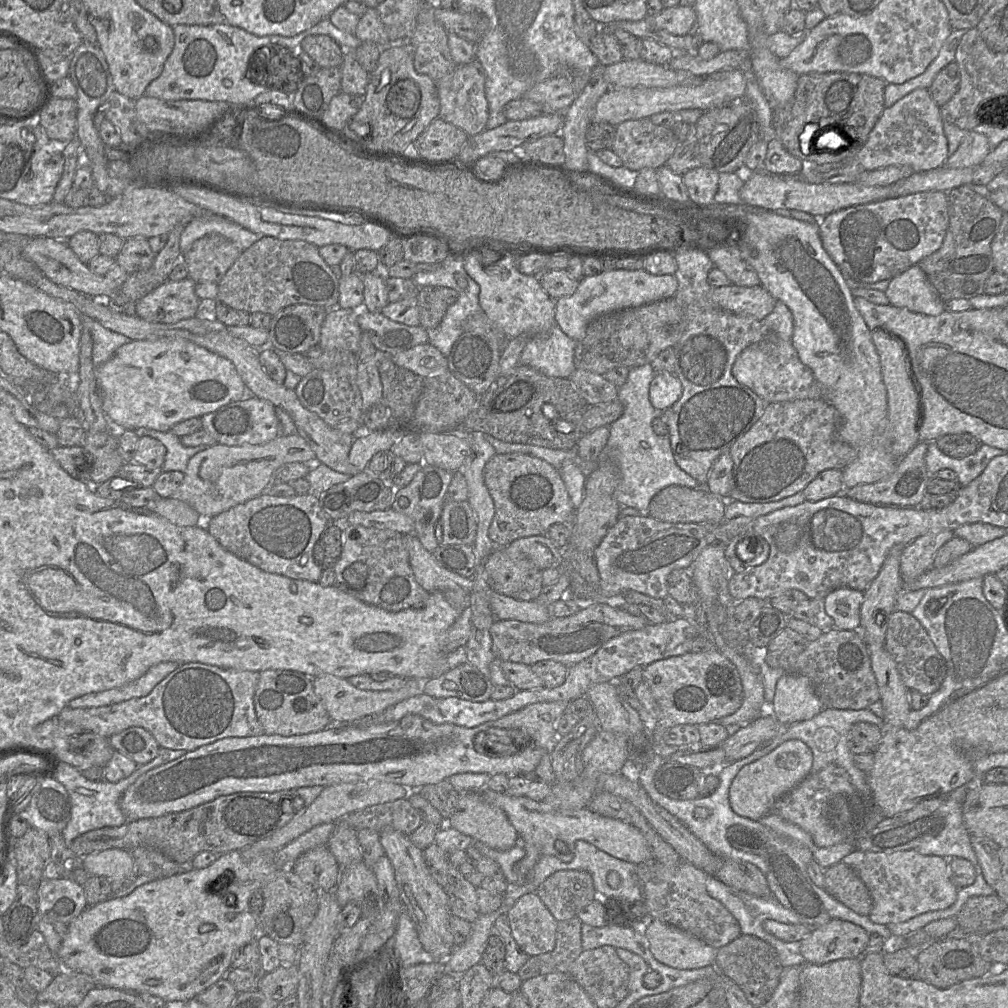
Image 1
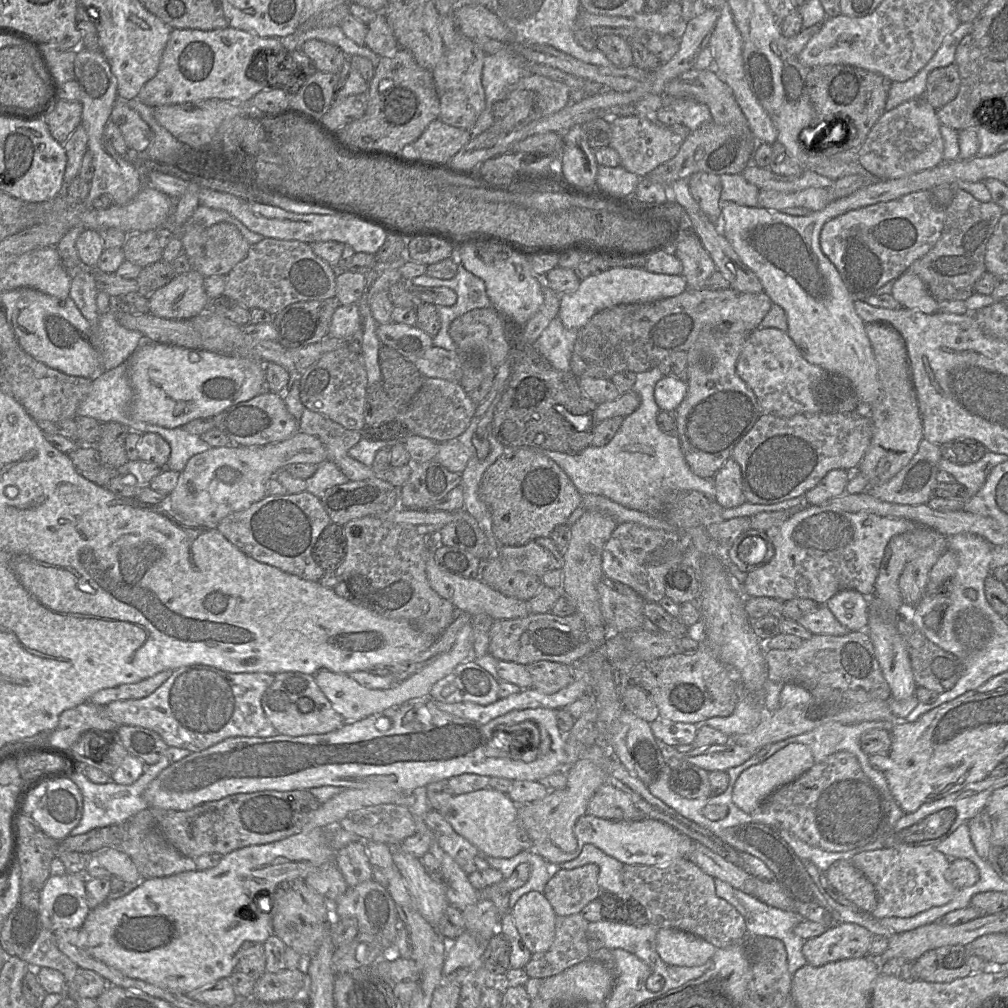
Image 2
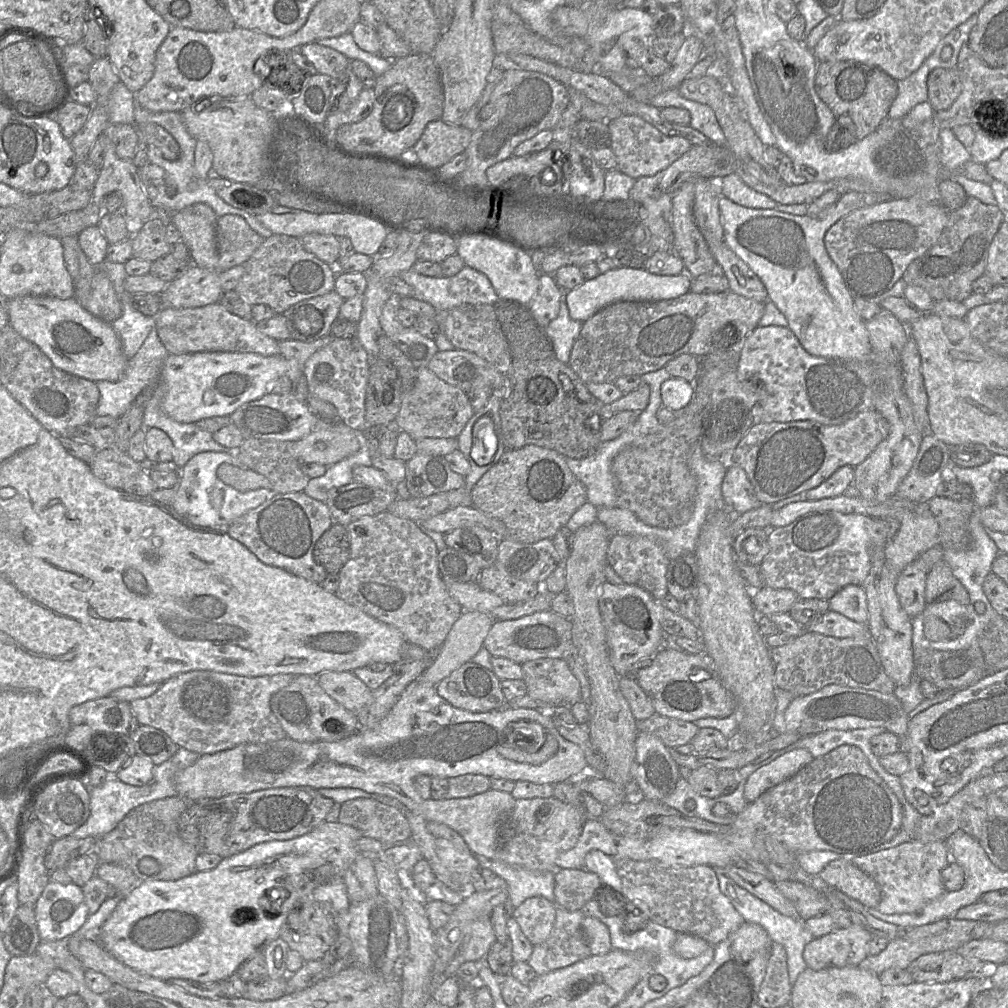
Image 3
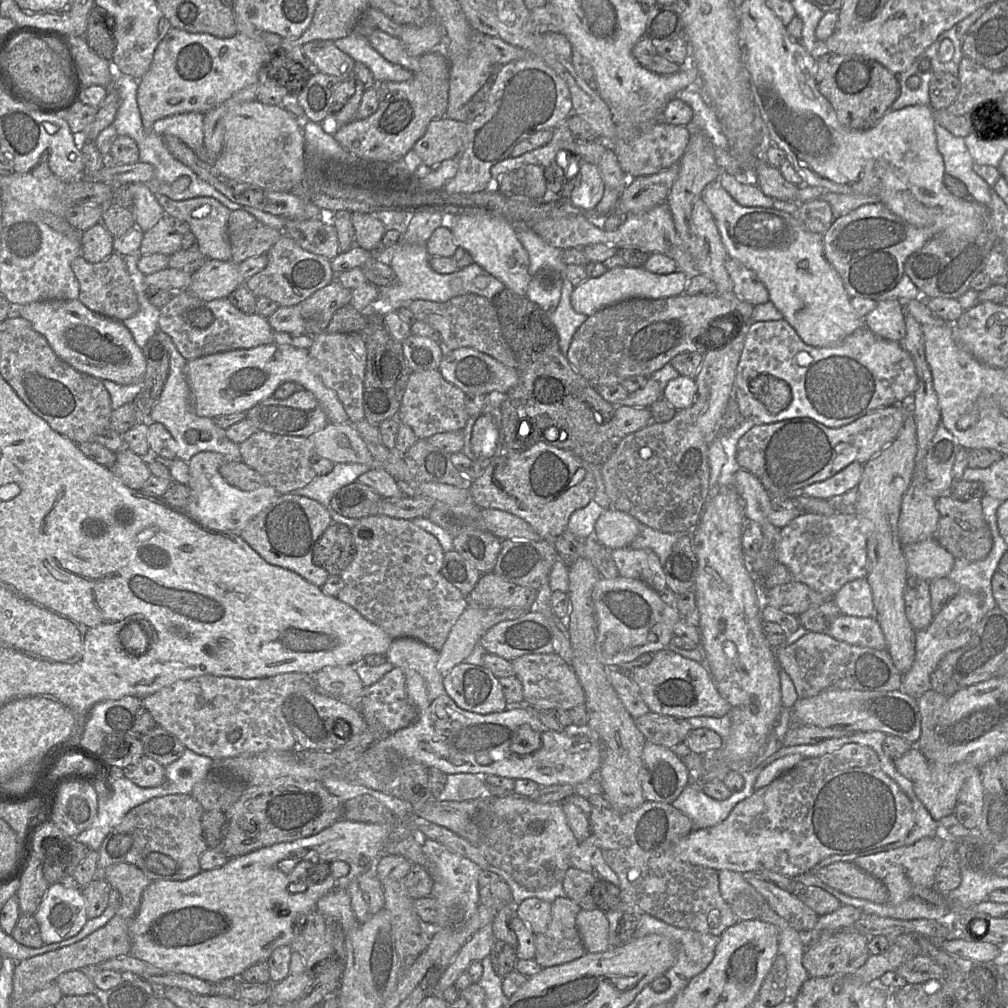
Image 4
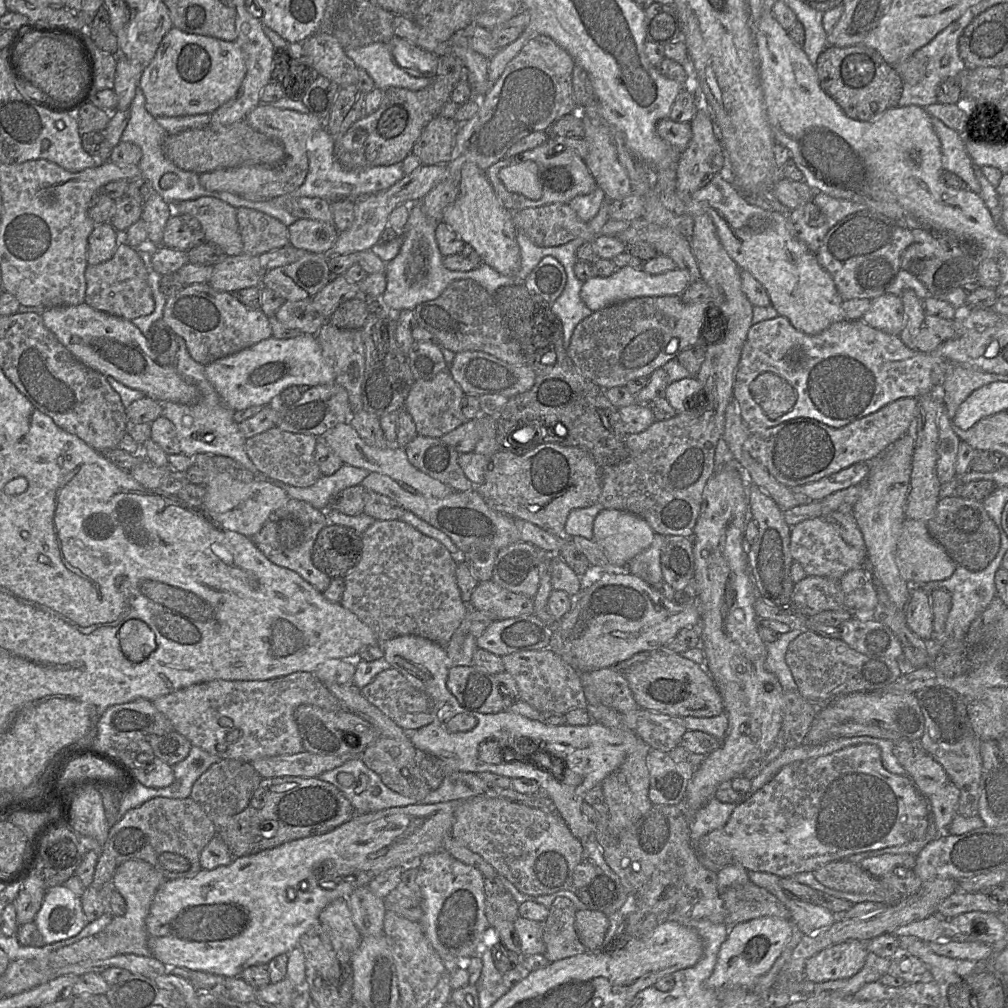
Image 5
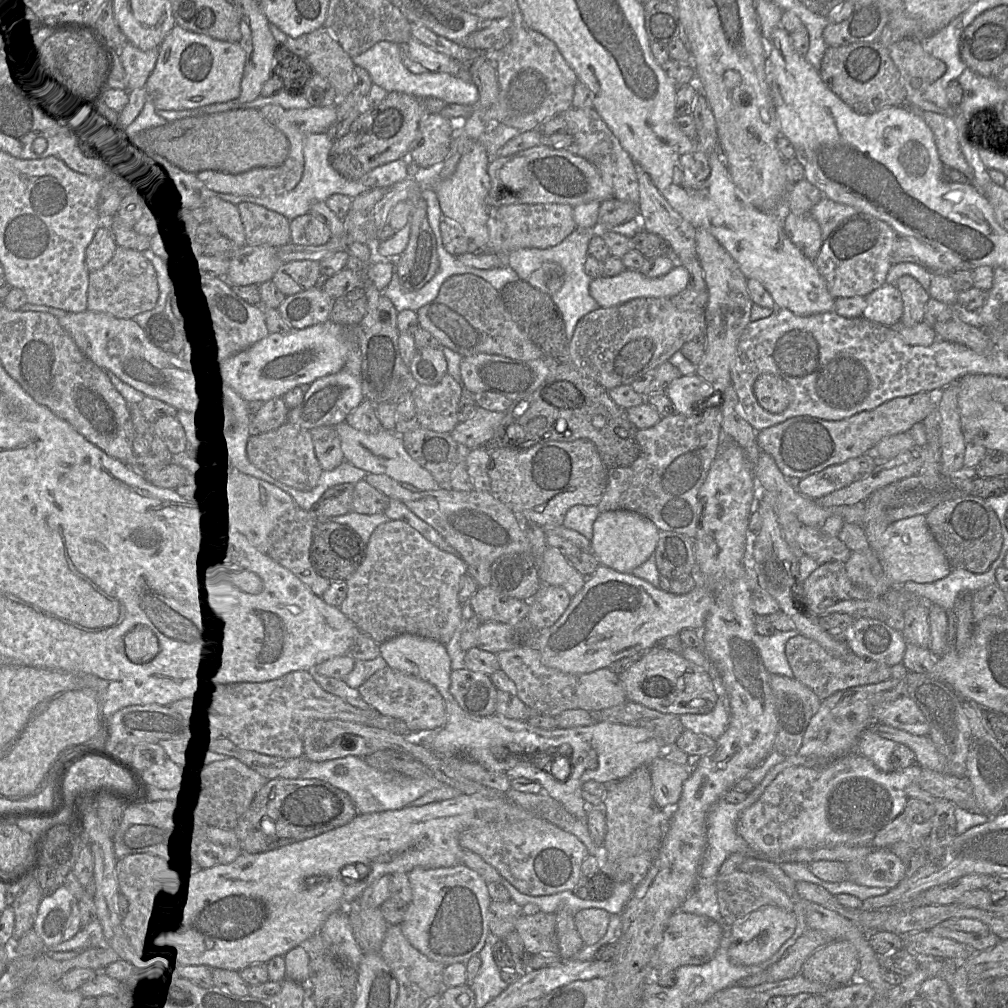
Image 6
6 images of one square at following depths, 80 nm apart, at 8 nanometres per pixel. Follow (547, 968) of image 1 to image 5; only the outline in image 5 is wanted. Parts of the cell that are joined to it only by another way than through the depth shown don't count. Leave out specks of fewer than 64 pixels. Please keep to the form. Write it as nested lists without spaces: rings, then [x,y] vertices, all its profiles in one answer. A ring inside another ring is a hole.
[[[556,897],[549,914],[543,922],[544,956],[552,963],[583,954],[585,946],[580,942],[575,931],[577,909],[571,900]]]

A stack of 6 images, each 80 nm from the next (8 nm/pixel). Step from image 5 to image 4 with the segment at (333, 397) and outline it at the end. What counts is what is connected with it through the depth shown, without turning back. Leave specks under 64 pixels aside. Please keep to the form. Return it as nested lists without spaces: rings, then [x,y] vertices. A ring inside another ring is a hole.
[[[307,390],[295,391],[291,396],[285,399],[278,399],[272,396],[260,401],[246,411],[246,419],[251,420],[258,431],[301,437],[309,437],[324,429],[329,424],[317,399],[313,393]]]

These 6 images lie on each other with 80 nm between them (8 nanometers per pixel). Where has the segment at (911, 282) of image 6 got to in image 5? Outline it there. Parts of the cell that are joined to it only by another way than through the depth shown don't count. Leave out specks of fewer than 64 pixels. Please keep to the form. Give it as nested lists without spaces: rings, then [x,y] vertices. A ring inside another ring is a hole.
[[[911,289],[902,291],[900,298],[904,310],[904,326],[899,338],[908,348],[916,349],[916,338],[920,328],[924,326],[923,300]]]

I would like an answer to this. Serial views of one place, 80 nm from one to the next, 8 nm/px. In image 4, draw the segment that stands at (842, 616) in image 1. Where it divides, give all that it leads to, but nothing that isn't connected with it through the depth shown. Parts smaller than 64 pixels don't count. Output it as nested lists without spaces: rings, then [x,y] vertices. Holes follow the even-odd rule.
[[[866,578],[844,584],[834,595],[833,601],[843,615],[874,617],[872,590]]]

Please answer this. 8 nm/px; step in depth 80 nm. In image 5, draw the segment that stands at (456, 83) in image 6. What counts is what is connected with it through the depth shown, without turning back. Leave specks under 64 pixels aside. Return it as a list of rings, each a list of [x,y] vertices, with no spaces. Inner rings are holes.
[[[376,42],[363,47],[344,48],[355,65],[363,68],[381,90],[389,87],[413,91],[427,87],[431,77],[416,77],[401,68],[394,60],[388,43]]]

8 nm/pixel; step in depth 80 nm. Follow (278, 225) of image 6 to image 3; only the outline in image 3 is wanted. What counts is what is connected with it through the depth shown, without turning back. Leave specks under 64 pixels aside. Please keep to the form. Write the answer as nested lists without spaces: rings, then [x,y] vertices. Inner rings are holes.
[[[227,214],[218,218],[216,242],[219,260],[216,269],[222,272],[245,263],[264,240],[241,216]]]

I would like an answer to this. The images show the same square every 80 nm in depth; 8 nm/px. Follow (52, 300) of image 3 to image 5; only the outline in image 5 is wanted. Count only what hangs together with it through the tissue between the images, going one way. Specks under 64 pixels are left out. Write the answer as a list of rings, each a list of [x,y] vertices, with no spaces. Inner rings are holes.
[[[85,303],[46,308],[41,317],[59,342],[86,366],[158,402],[193,404],[197,400],[197,387],[189,383],[175,365],[160,364],[145,335],[130,320],[97,311]]]

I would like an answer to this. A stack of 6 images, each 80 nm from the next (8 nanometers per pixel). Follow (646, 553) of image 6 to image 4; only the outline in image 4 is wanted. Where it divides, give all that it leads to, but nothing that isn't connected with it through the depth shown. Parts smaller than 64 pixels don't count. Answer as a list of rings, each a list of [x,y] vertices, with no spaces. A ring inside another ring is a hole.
[[[607,508],[596,521],[594,538],[610,551],[629,547],[638,536],[640,525],[633,516]]]

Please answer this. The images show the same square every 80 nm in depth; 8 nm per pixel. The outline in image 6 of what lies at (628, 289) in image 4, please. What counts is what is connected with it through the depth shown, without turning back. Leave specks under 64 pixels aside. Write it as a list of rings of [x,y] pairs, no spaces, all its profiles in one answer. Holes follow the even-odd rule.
[[[676,266],[658,278],[649,278],[638,270],[626,268],[616,276],[592,279],[589,293],[599,307],[608,308],[635,298],[672,298],[688,284],[689,274],[683,266]]]

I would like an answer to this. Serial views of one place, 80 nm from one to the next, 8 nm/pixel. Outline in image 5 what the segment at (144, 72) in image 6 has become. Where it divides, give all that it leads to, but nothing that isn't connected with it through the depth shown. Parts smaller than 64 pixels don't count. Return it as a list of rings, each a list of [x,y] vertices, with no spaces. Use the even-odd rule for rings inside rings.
[[[117,55],[116,75],[113,91],[117,97],[116,110],[129,109],[139,87],[144,67]]]

